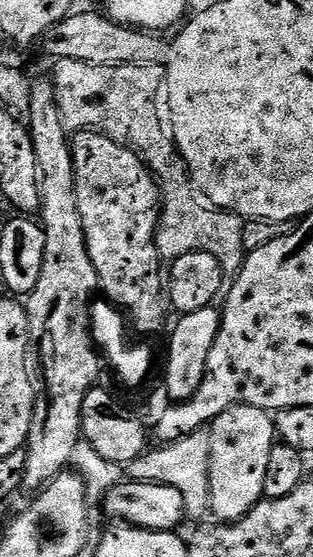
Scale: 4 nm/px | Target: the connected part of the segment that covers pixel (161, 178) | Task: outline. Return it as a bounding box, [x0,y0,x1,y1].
[52,60,248,281]

